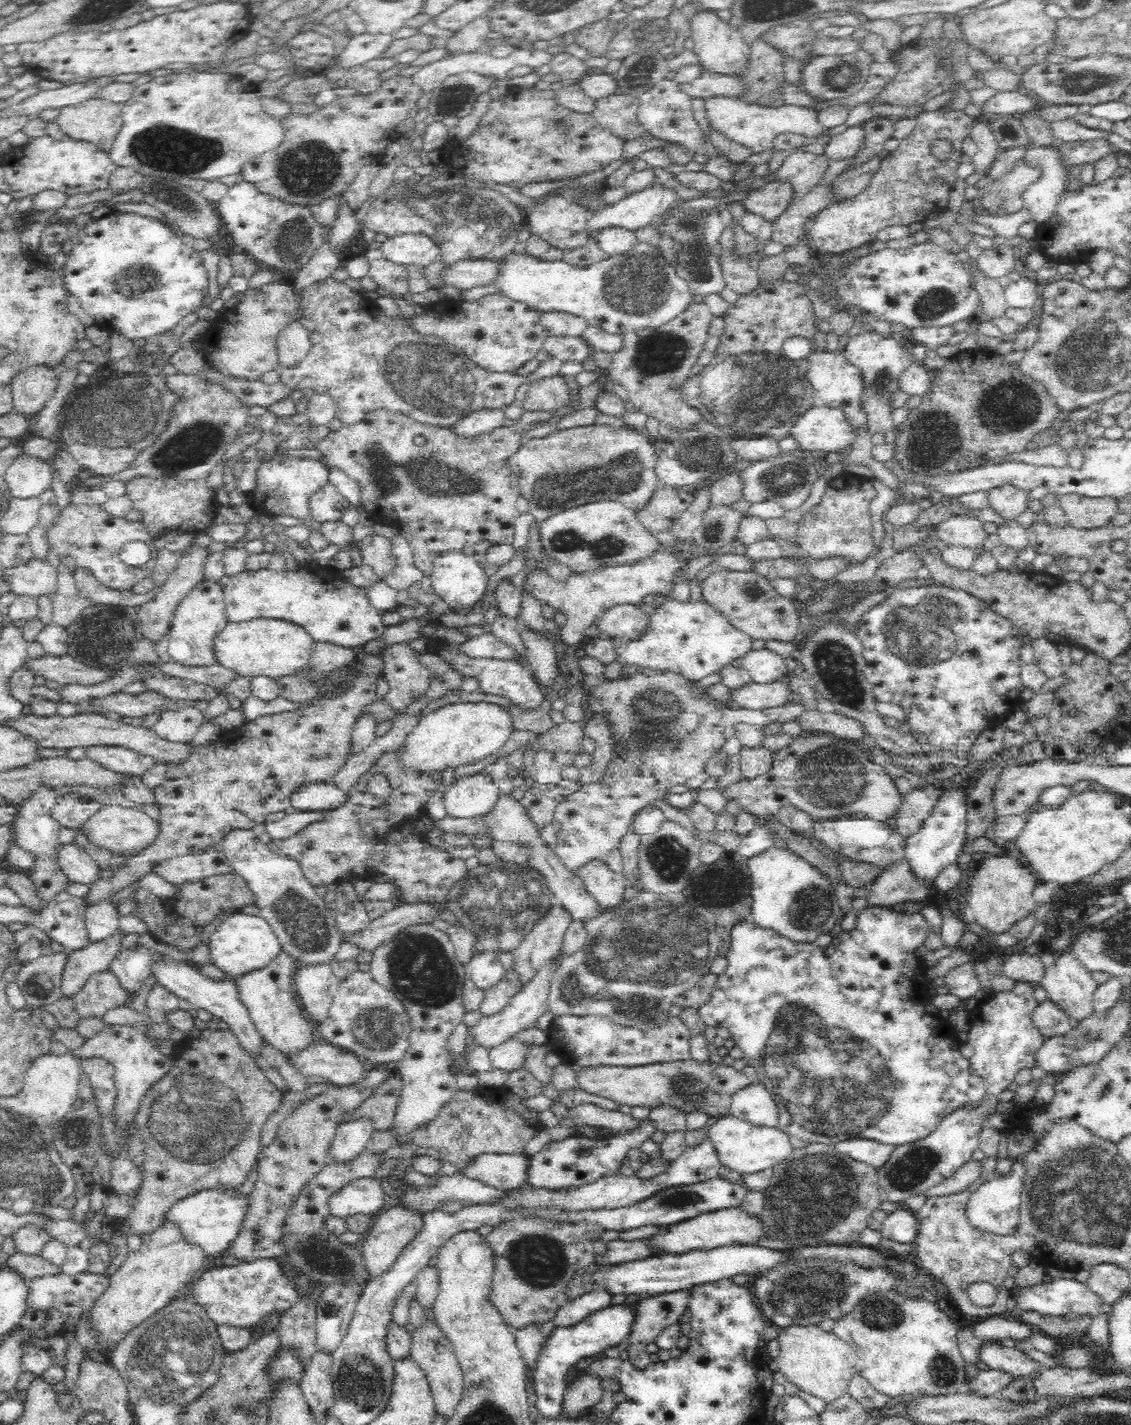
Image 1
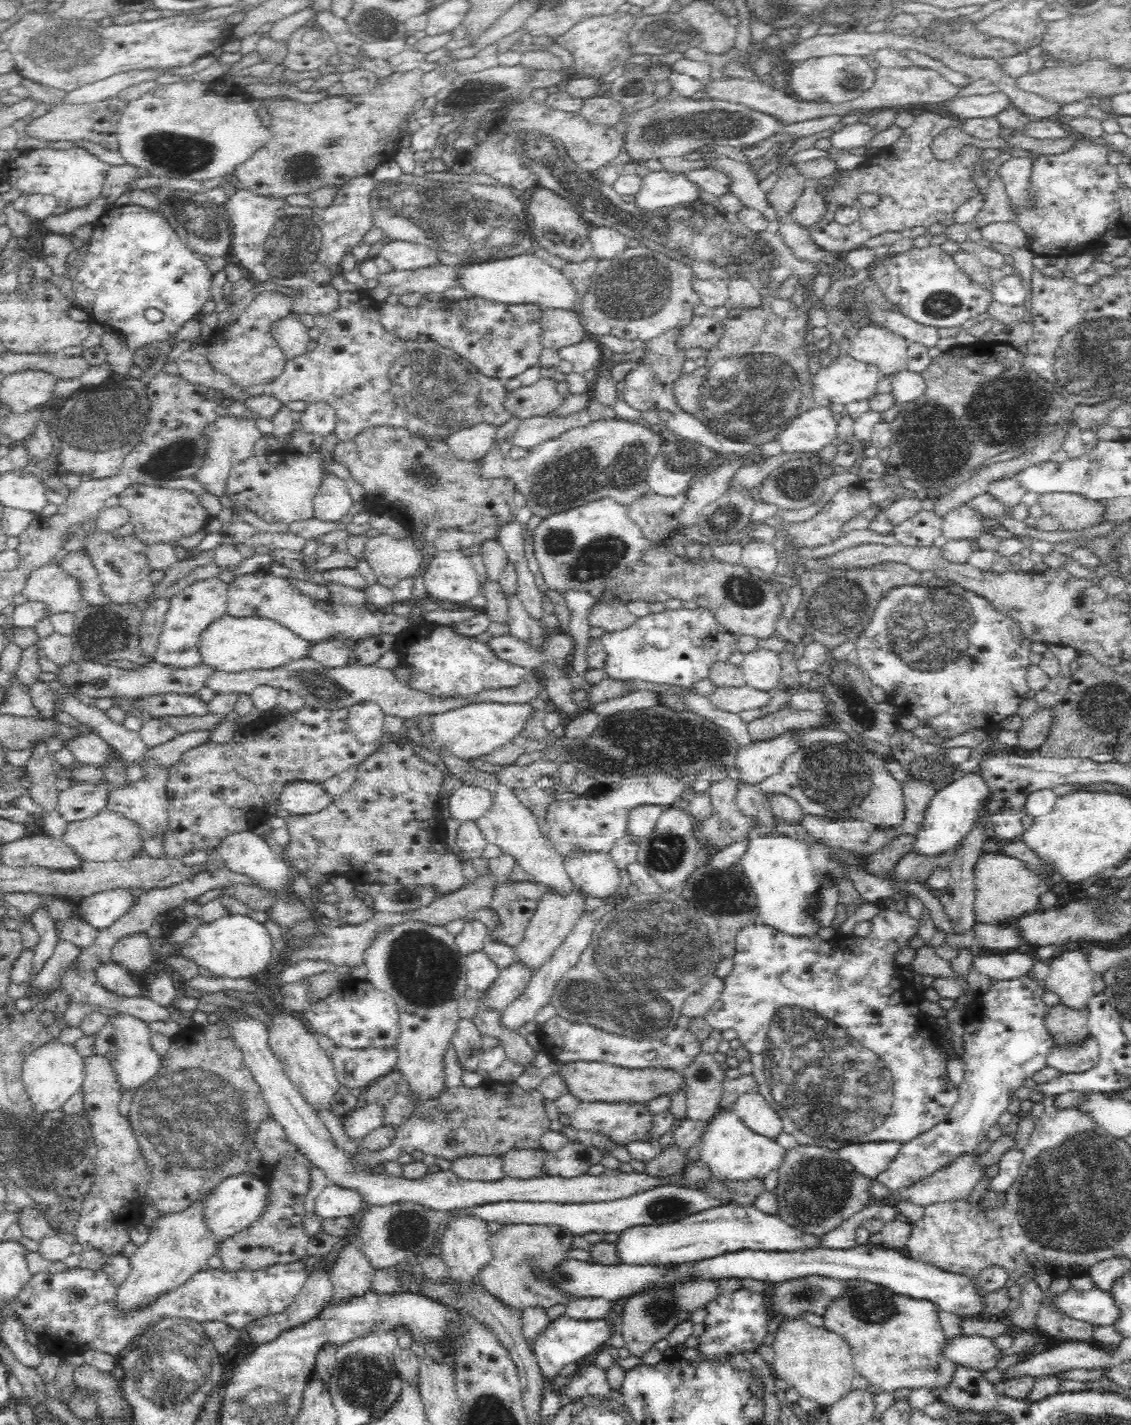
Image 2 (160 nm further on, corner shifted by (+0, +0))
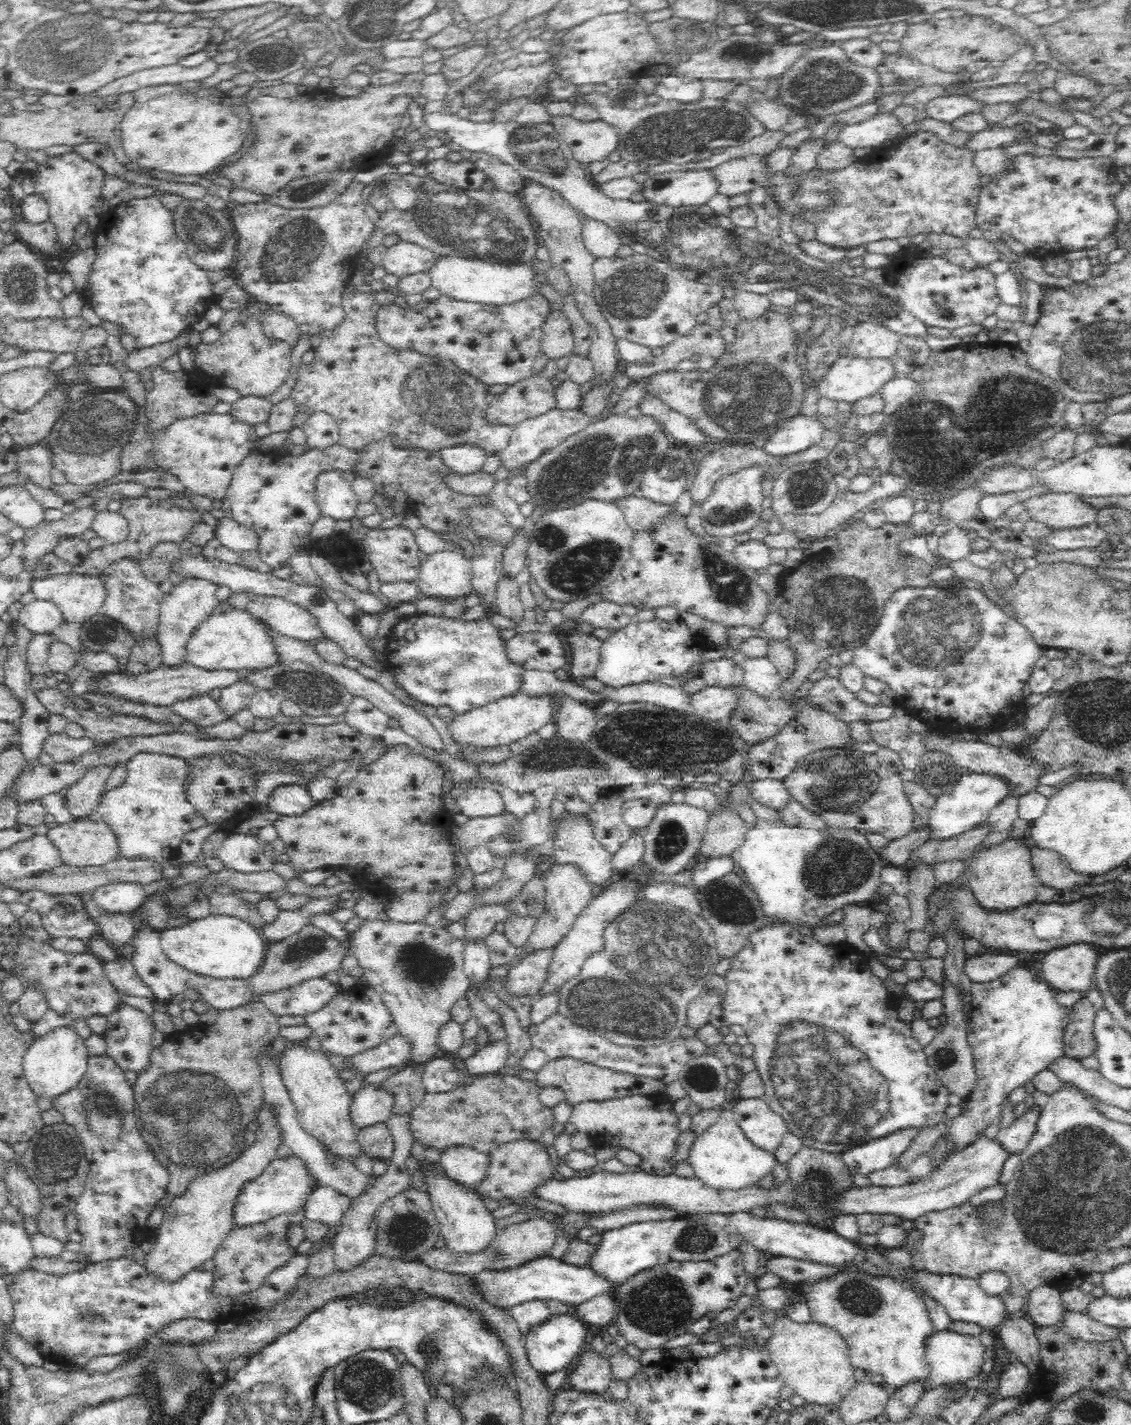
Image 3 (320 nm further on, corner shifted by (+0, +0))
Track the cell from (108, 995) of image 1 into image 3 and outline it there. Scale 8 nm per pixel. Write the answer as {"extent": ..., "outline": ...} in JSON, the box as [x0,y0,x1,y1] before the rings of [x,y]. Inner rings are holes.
{"extent":[102,957,153,1001],"outline":[[[121,957],[117,960],[102,961],[102,963],[103,974],[118,992],[128,996],[138,996],[138,998],[149,998],[153,1001],[152,991],[138,977],[130,959]]]}

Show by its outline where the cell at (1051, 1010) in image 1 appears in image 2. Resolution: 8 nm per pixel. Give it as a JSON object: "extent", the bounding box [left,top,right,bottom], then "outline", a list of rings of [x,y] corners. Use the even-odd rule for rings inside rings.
{"extent":[1042,1003,1089,1045],"outline":[[[1058,1003],[1048,1007],[1042,1021],[1056,1045],[1072,1045],[1084,1039],[1089,1032],[1087,1007],[1072,1010]]]}

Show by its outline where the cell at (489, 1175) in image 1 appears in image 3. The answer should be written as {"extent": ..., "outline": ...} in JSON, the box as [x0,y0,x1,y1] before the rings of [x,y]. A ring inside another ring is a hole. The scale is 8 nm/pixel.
{"extent":[439,1147,490,1186],"outline":[[[450,1147],[441,1154],[439,1162],[451,1178],[465,1186],[482,1184],[490,1168],[489,1155],[472,1147]]]}

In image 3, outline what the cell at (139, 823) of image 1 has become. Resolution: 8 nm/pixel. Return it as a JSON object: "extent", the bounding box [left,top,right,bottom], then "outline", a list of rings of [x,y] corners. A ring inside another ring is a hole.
{"extent":[47,816,121,866],"outline":[[[91,816],[82,820],[72,819],[61,825],[50,825],[47,835],[60,849],[65,864],[102,866],[121,858],[119,836],[117,836],[107,820],[103,820],[98,816]]]}

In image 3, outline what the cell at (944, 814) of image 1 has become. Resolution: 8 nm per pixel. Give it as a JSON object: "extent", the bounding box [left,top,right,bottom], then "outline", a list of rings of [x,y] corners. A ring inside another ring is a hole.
{"extent":[928,772,1008,842],"outline":[[[970,772],[959,773],[949,791],[937,795],[936,802],[928,812],[928,840],[944,842],[963,832],[976,828],[987,820],[989,812],[1008,795],[1008,789],[998,777]]]}

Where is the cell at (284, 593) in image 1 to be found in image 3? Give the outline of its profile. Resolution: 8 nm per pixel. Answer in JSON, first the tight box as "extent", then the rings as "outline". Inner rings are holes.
{"extent":[227,590,325,643],"outline":[[[247,590],[234,592],[227,599],[227,603],[234,609],[244,609],[252,616],[264,621],[271,627],[271,630],[279,635],[287,636],[291,639],[301,640],[305,643],[315,643],[325,638],[322,627],[318,619],[306,608],[284,598],[283,596],[268,596],[267,594],[253,594]]]}

